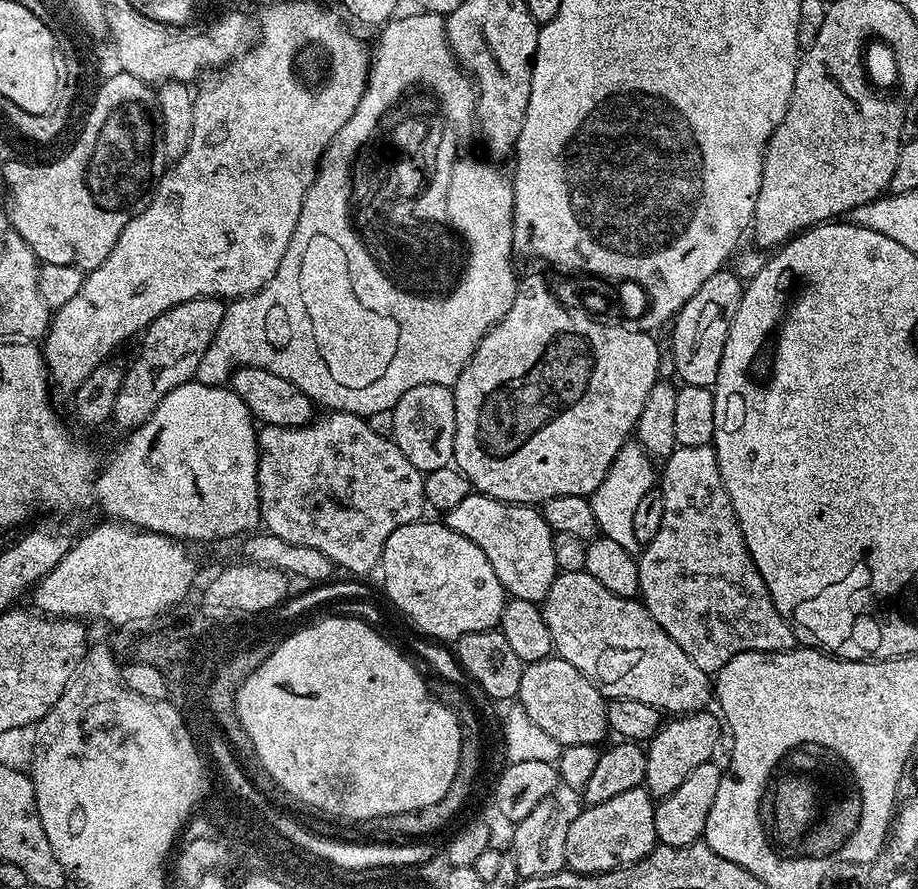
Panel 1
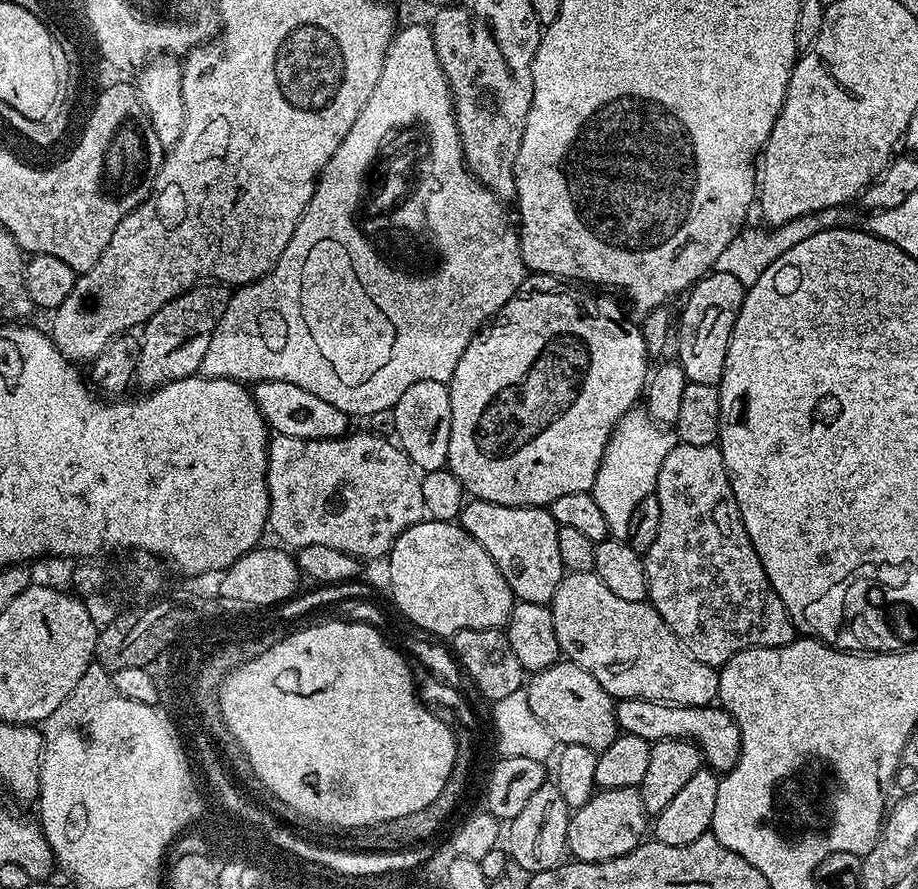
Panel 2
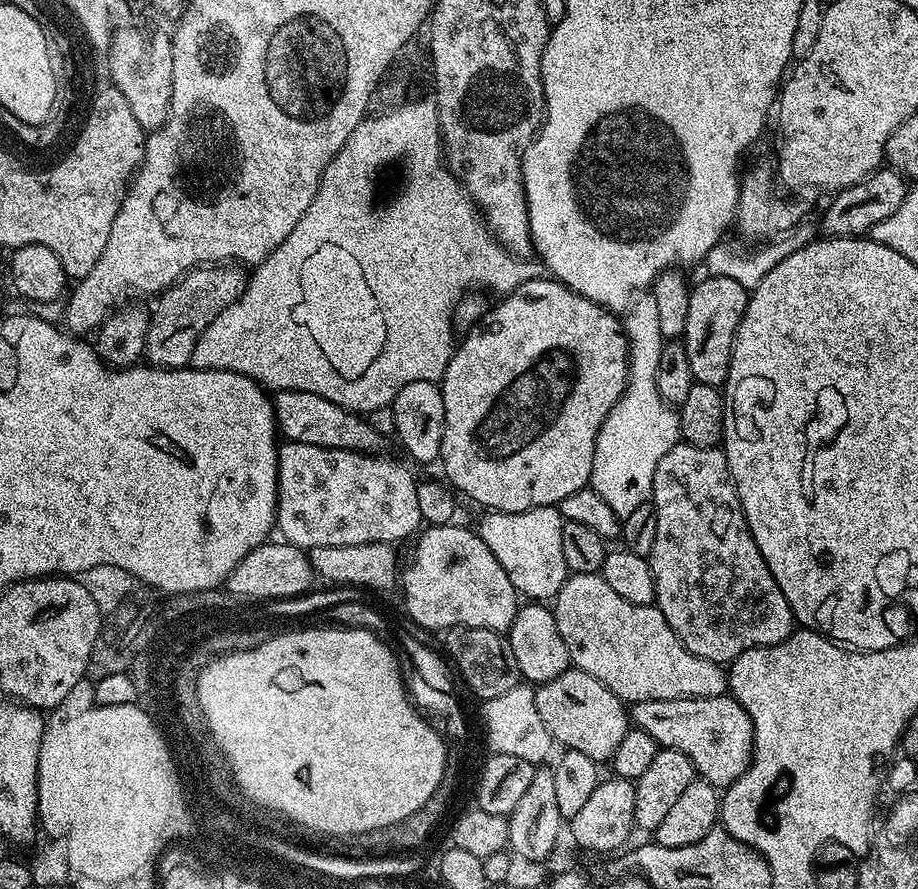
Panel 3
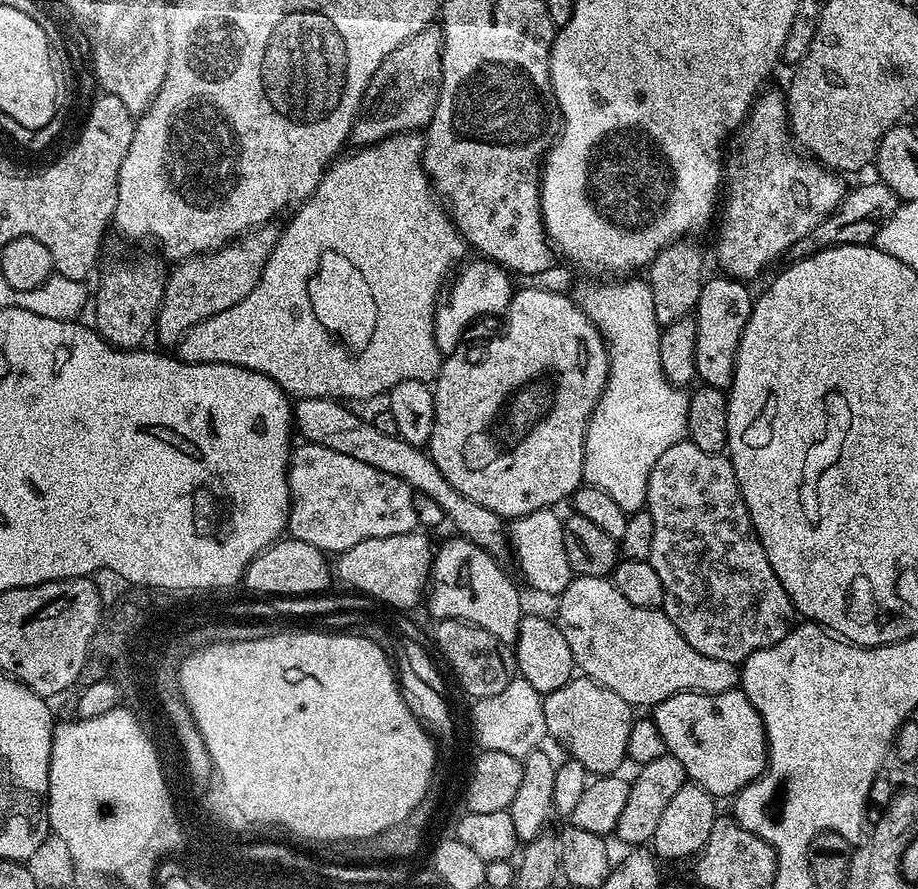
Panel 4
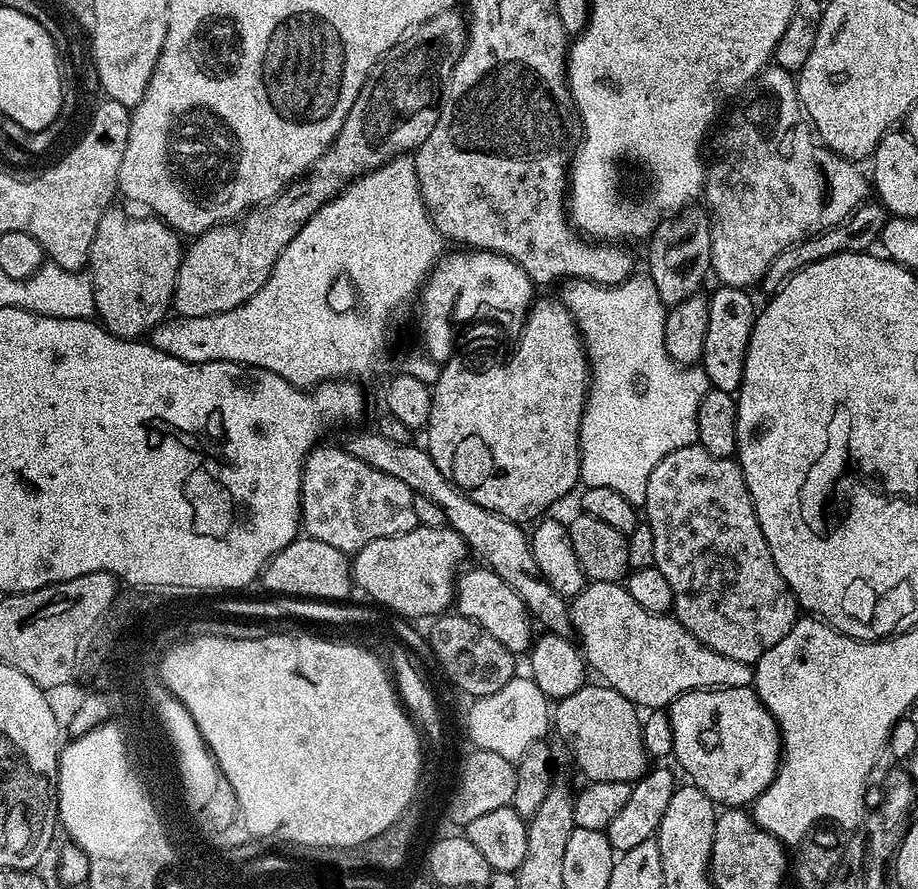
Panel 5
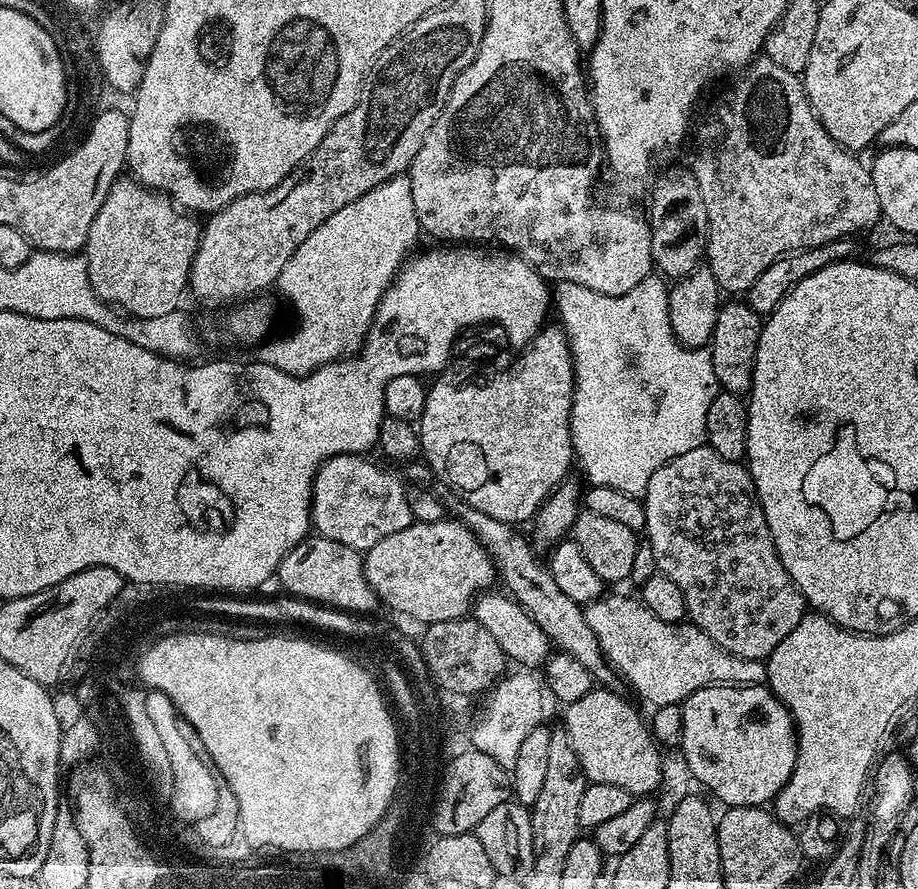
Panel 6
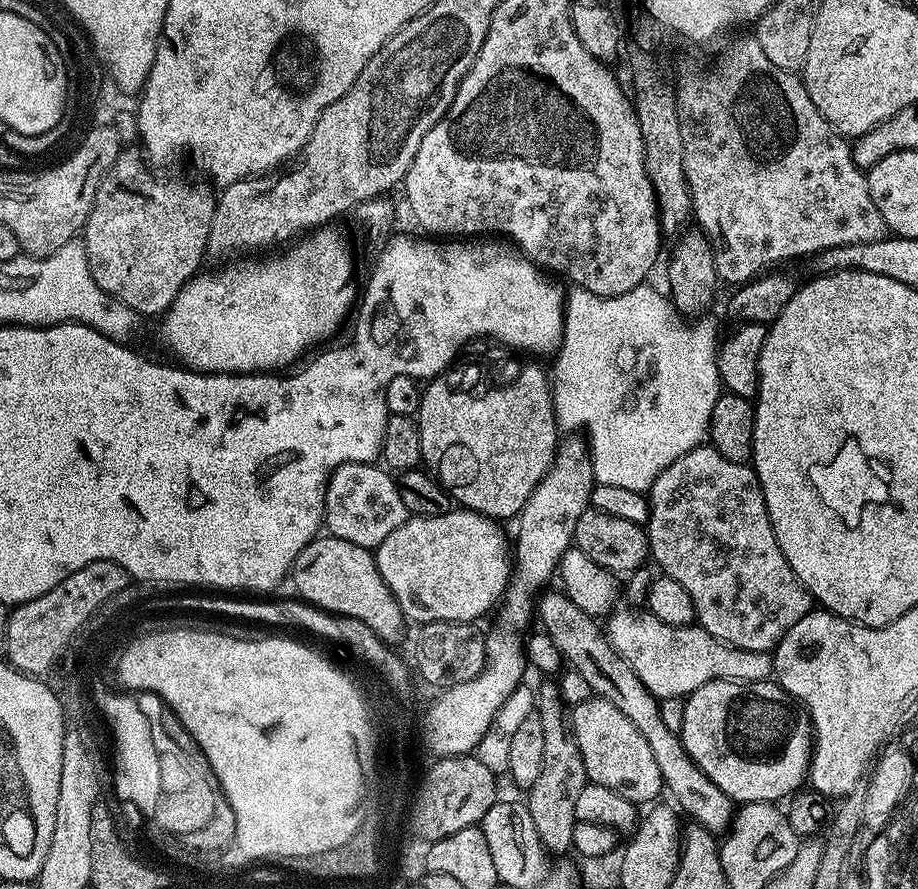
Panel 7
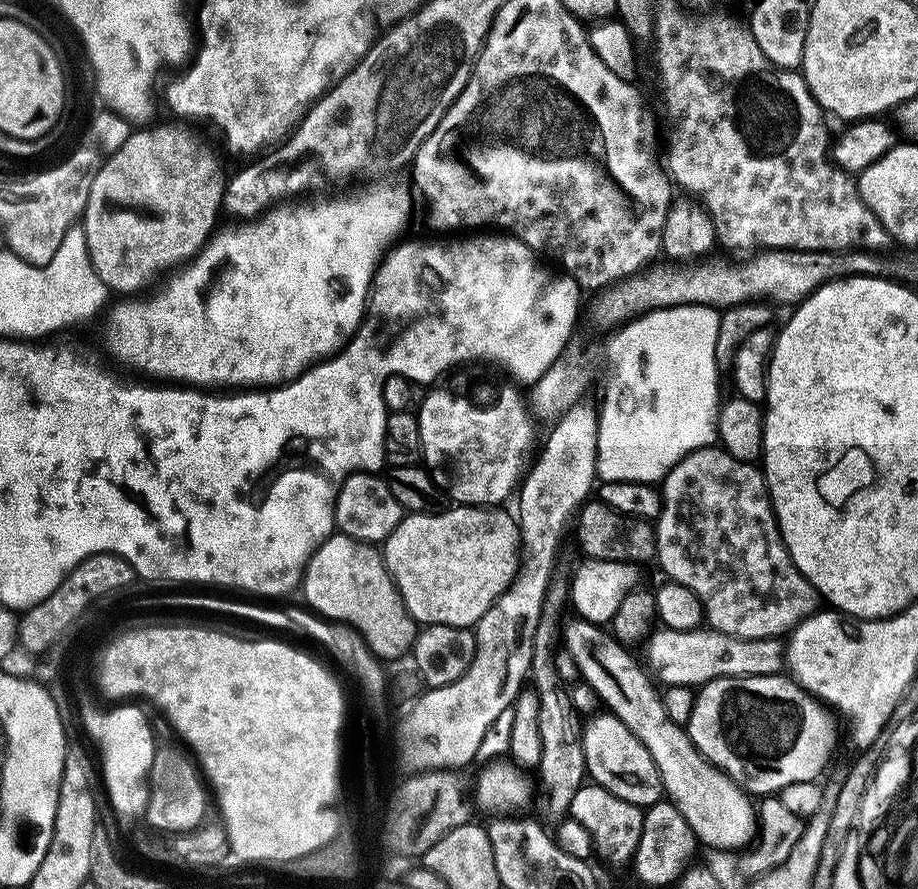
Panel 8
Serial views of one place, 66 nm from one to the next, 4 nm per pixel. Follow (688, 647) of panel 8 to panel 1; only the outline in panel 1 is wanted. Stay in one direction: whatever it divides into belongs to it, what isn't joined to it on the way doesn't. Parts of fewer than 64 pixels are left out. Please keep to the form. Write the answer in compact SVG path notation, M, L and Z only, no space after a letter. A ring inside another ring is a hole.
M586 571L560 572L542 607L555 655L570 662L608 700L634 698L664 714L702 712L713 703L709 673L690 662L690 654L654 622L639 599L610 594Z

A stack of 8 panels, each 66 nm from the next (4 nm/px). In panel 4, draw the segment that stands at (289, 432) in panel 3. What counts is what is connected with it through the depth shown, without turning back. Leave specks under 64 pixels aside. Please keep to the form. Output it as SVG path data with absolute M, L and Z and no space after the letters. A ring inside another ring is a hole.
M319 396L318 398L300 398L294 404L294 428L297 433L300 432L305 441L309 444L321 444L330 450L338 450L338 454L347 454L350 458L358 458L358 462L366 462L366 466L374 466L374 470L386 470L386 474L394 474L394 478L402 478L402 482L406 482L412 488L413 493L421 492L434 498L434 502L438 502L438 506L442 506L444 511L444 519L450 525L453 524L457 528L459 535L465 540L474 542L482 550L486 550L490 555L500 558L503 552L506 553L510 548L510 540L506 535L505 517L494 514L494 510L486 510L486 506L474 502L474 498L466 498L466 494L462 494L458 490L454 490L454 486L450 486L450 482L446 482L446 478L442 474L442 470L438 470L438 466L431 458L431 455L423 447L406 442L400 436L387 436L382 434L382 430L378 430L378 426L374 426L371 419L359 416L356 412L351 412L347 403L341 402L336 398L327 396Z

